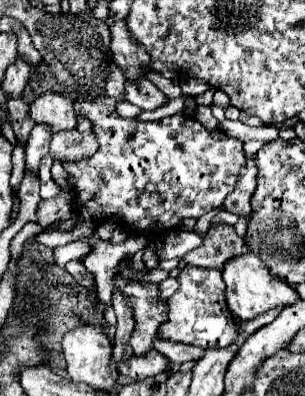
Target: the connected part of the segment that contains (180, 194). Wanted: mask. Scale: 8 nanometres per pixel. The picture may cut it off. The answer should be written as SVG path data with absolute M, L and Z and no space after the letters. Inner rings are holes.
M107 95L79 98L73 107L76 115L92 119L94 133L100 143L100 149L90 159L62 163L72 177L76 191L74 205L78 207L78 215L84 223L98 225L98 221L114 221L132 233L142 231L150 237L160 237L178 227L182 219L202 217L204 213L222 205L236 185L240 167L246 163L240 139L228 137L222 129L208 131L194 117L184 117L184 113L176 113L160 121L124 119L116 113L116 100Z

